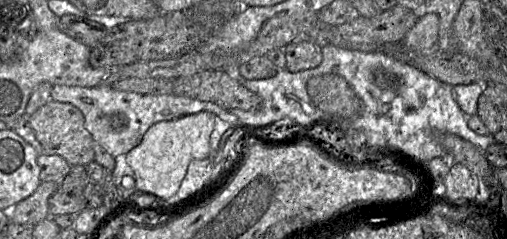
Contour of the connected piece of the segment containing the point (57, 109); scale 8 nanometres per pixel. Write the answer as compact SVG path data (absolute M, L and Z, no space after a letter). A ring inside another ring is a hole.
M50 100L29 116L29 123L42 146L43 155L58 155L73 166L86 166L94 160L94 144L85 128L82 112L70 103Z

